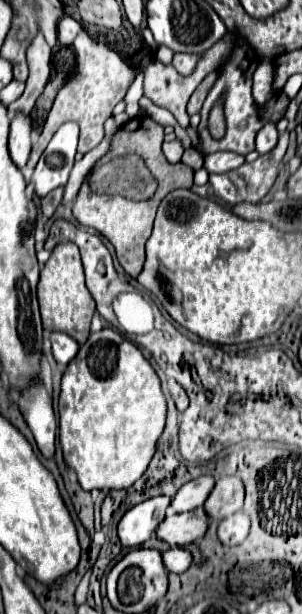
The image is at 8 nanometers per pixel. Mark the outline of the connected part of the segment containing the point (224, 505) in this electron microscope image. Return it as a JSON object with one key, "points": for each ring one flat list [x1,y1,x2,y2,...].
{"points":[[222,477,216,481,210,497,204,503,204,509,210,519,224,519,244,505,244,483,240,477]]}

